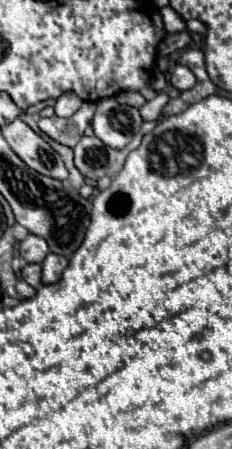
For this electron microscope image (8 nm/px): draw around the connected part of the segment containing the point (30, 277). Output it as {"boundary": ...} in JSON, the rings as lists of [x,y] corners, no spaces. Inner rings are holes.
{"boundary":[[[26,265],[26,267],[22,269],[22,279],[24,279],[28,285],[36,287],[36,289],[42,287],[40,277],[42,277],[42,269],[40,269],[40,265]]]}

